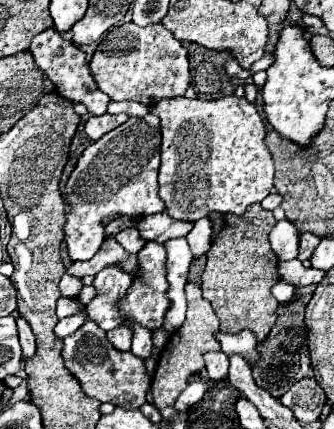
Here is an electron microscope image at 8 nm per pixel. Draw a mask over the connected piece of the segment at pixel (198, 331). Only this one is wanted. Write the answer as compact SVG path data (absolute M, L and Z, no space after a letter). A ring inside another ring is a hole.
M187 283L185 285L185 297L187 297L187 319L185 323L171 335L169 343L165 345L165 349L161 351L157 369L153 373L153 381L151 381L151 393L153 393L153 405L157 409L165 409L165 407L173 407L177 397L181 395L181 391L189 385L189 377L197 375L205 369L205 361L203 355L207 351L215 351L221 349L215 333L219 331L219 319L213 313L213 307L209 301L203 299L201 295L201 287Z

